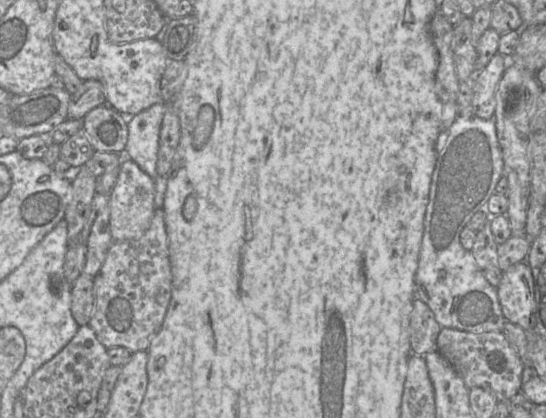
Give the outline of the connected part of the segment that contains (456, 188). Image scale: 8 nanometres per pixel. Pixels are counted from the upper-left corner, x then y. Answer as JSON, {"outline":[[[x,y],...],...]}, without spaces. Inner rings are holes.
{"outline":[[[465,109],[444,131],[438,144],[438,156],[423,221],[423,235],[415,275],[415,298],[429,306],[442,328],[447,327],[472,333],[503,332],[506,318],[500,305],[497,287],[487,281],[472,253],[466,250],[460,242],[462,229],[476,212],[485,210],[486,203],[496,192],[496,185],[504,173],[503,156],[495,120],[479,118],[472,109]]]}

